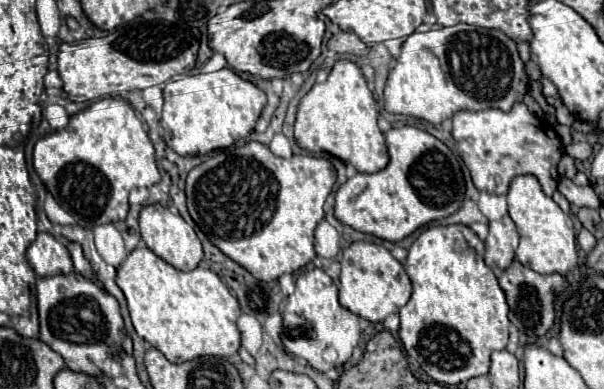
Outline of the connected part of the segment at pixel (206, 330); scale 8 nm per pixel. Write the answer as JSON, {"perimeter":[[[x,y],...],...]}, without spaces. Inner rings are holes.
{"perimeter":[[[136,248],[118,268],[116,282],[128,300],[138,336],[158,348],[170,362],[186,362],[198,356],[230,358],[238,352],[240,332],[236,320],[240,306],[212,270],[196,268],[182,272],[166,264],[152,250]]]}

